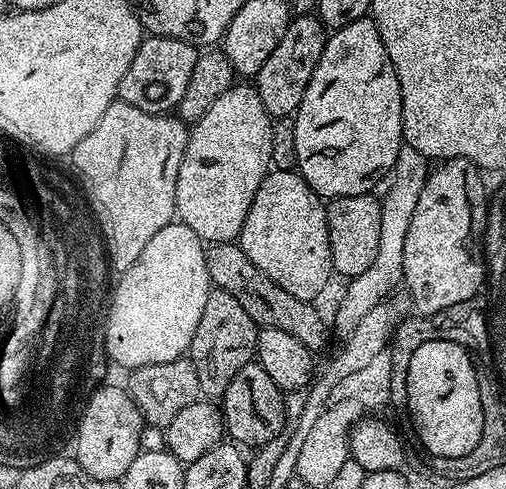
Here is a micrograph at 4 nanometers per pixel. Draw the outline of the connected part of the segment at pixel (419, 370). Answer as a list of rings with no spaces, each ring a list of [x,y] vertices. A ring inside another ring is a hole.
[[[424,342],[419,350],[411,354],[409,363],[409,404],[407,414],[415,414],[412,426],[420,426],[421,434],[416,439],[428,442],[429,448],[434,448],[451,462],[460,461],[468,454],[472,445],[477,446],[477,420],[475,410],[469,404],[469,360],[463,358],[460,350],[452,346],[442,346],[433,342]]]

